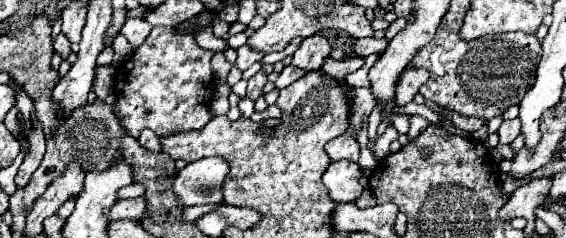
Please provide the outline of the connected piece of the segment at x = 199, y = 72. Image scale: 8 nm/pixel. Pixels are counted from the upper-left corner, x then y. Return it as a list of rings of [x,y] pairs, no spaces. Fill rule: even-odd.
[[[153,27],[145,43],[137,51],[133,51],[133,55],[119,67],[119,73],[117,73],[115,115],[117,119],[121,119],[121,127],[135,139],[141,135],[143,129],[151,129],[159,137],[203,129],[211,119],[209,101],[215,89],[211,57],[213,57],[213,51],[199,47],[195,43],[193,33],[185,33],[181,27]]]

